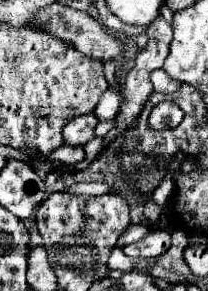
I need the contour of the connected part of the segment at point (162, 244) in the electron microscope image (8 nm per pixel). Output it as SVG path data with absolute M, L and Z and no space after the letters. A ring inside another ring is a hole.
M151 231L141 241L125 245L123 253L129 257L157 257L165 253L171 245L171 233L167 231Z

